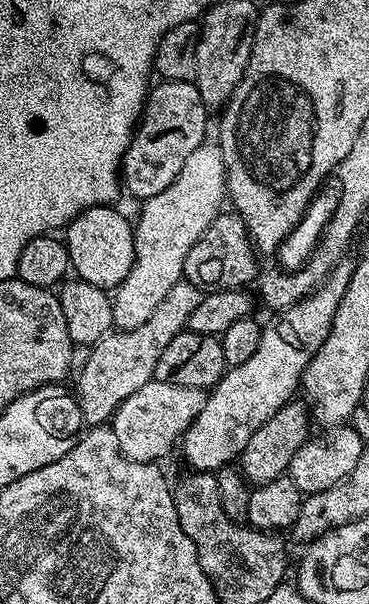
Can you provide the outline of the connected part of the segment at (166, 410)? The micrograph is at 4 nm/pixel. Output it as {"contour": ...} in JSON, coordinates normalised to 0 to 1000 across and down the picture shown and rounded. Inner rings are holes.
{"contour":[[[407,627],[388,644],[366,644],[344,664],[317,672],[301,705],[322,740],[355,763],[425,767],[466,740],[488,735],[501,712],[539,690],[561,654],[547,642],[453,637],[453,631]]]}

